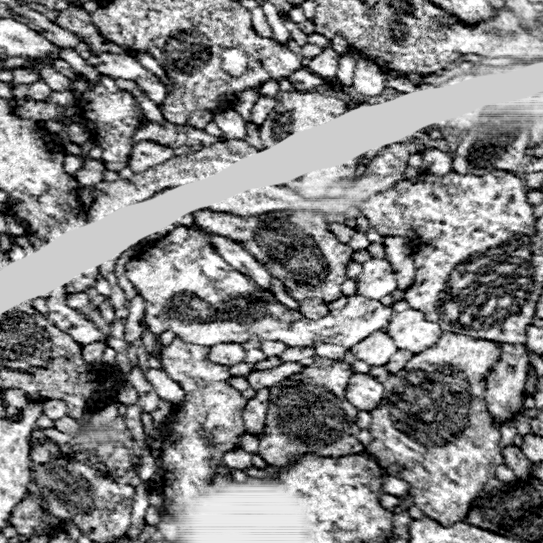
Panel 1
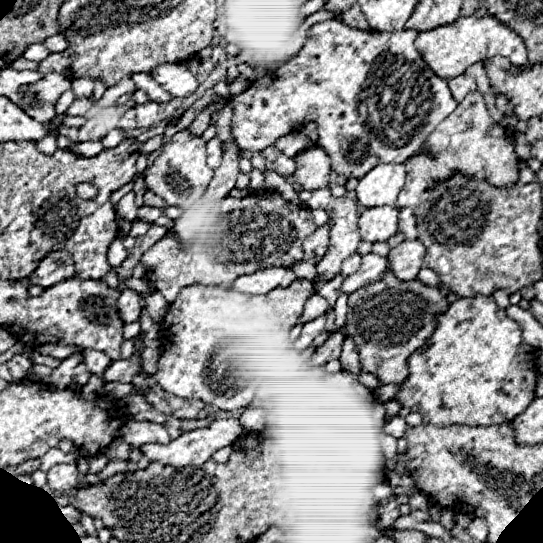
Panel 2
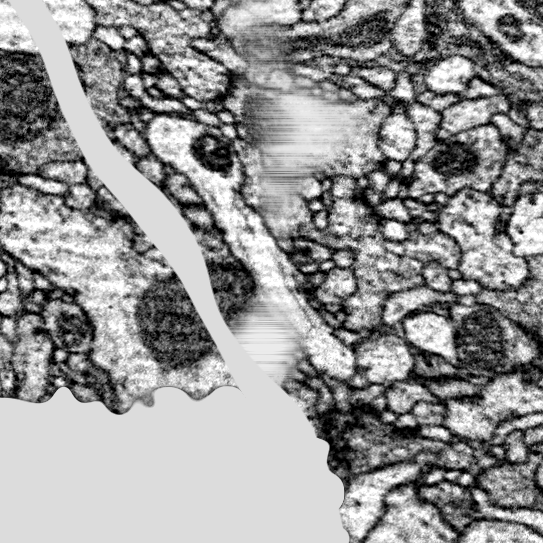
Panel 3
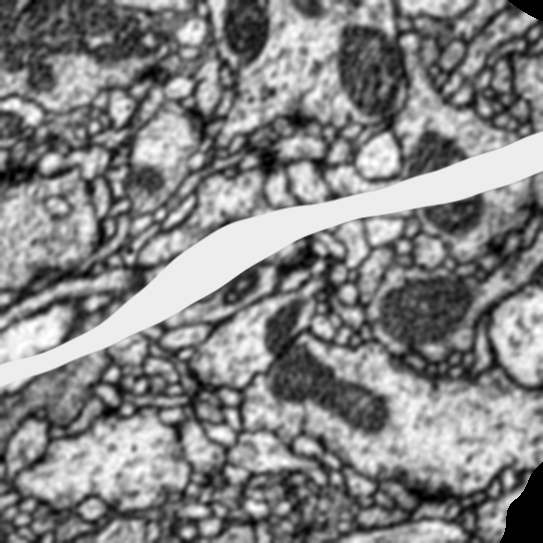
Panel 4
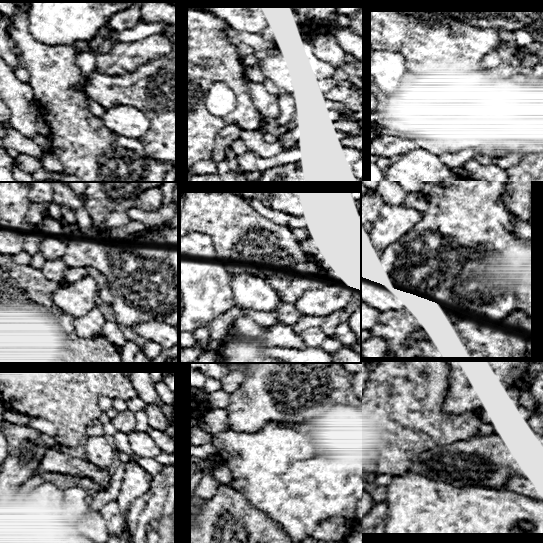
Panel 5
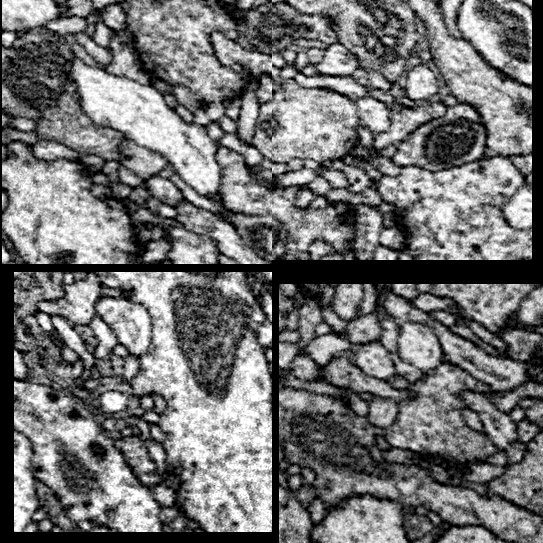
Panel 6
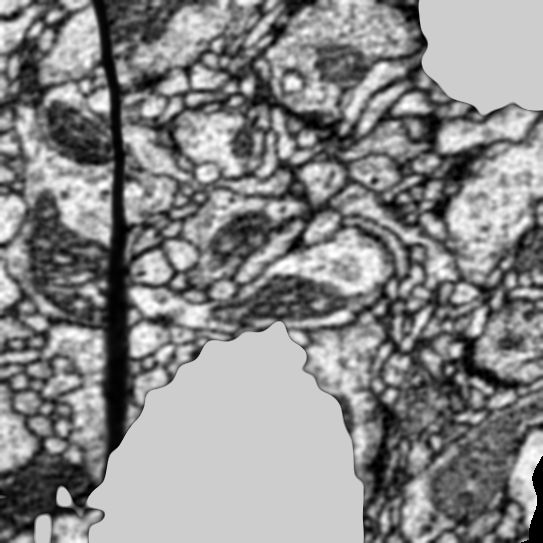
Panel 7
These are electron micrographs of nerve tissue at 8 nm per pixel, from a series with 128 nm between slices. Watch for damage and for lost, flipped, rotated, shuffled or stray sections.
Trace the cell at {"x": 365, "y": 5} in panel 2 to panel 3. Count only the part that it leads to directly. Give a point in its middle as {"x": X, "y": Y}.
{"x": 538, "y": 225}

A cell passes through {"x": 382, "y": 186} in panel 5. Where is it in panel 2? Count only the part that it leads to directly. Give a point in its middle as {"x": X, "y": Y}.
{"x": 290, "y": 145}

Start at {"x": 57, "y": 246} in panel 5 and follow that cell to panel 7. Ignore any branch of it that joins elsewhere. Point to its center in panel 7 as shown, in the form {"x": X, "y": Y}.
{"x": 463, "y": 293}

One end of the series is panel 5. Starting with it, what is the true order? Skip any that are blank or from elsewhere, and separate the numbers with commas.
5, 2, 1, 7, 4, 6, 3

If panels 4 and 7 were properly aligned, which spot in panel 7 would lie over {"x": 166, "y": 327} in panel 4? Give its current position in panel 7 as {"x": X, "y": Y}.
{"x": 339, "y": 191}

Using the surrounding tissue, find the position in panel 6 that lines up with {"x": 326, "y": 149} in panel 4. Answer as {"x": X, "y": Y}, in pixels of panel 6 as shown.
{"x": 400, "y": 290}

